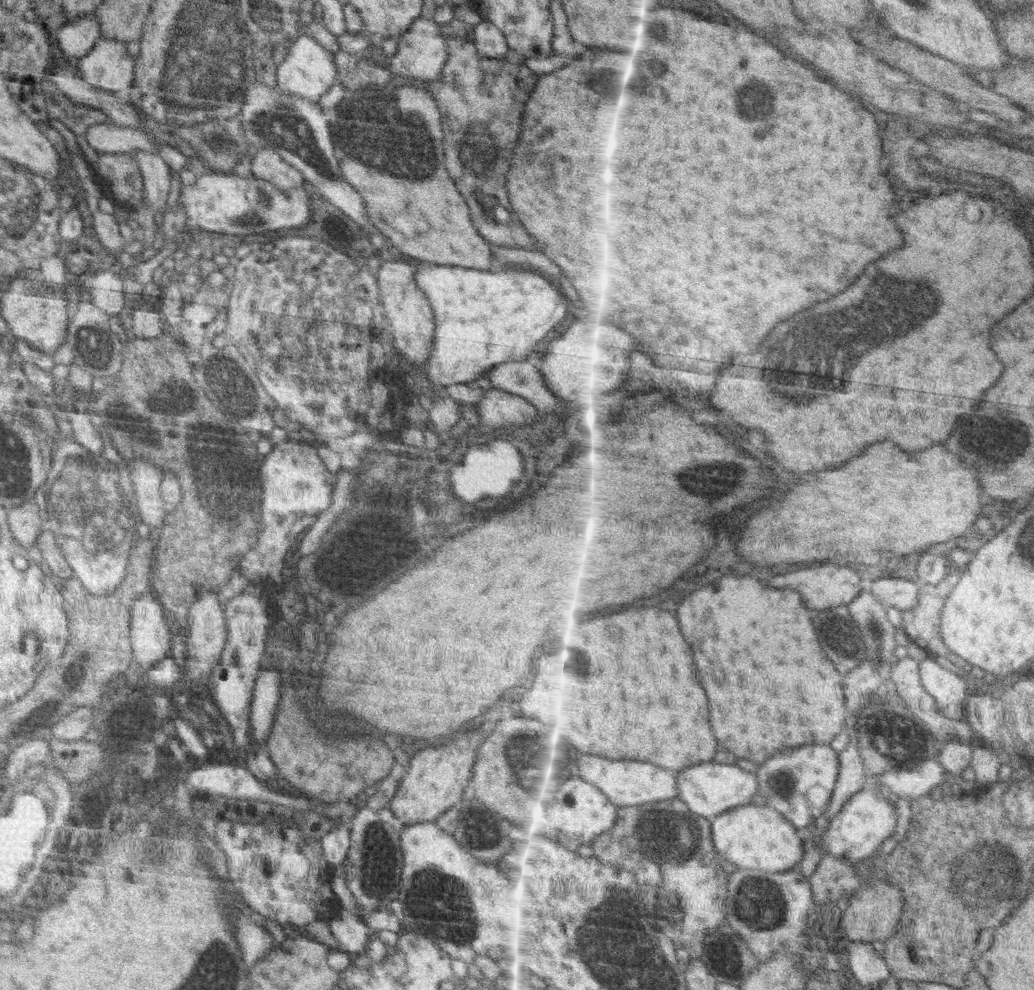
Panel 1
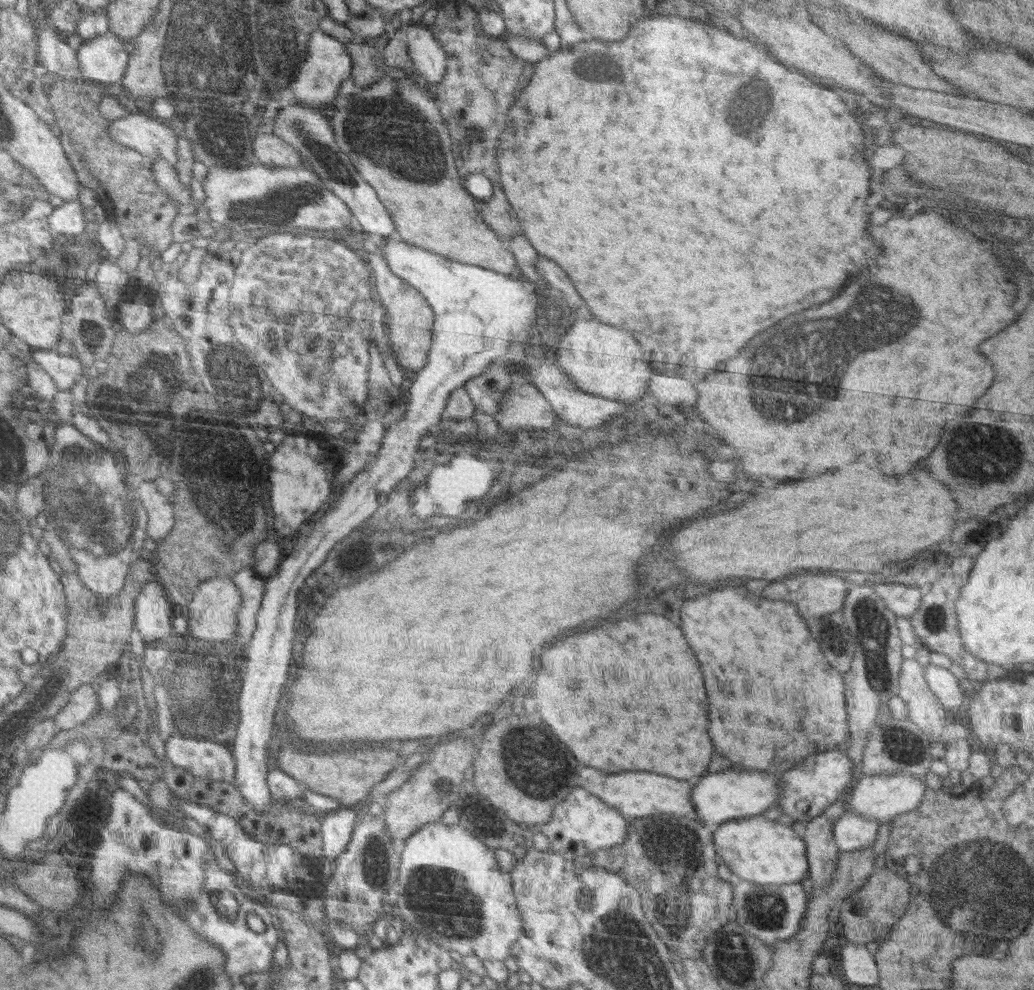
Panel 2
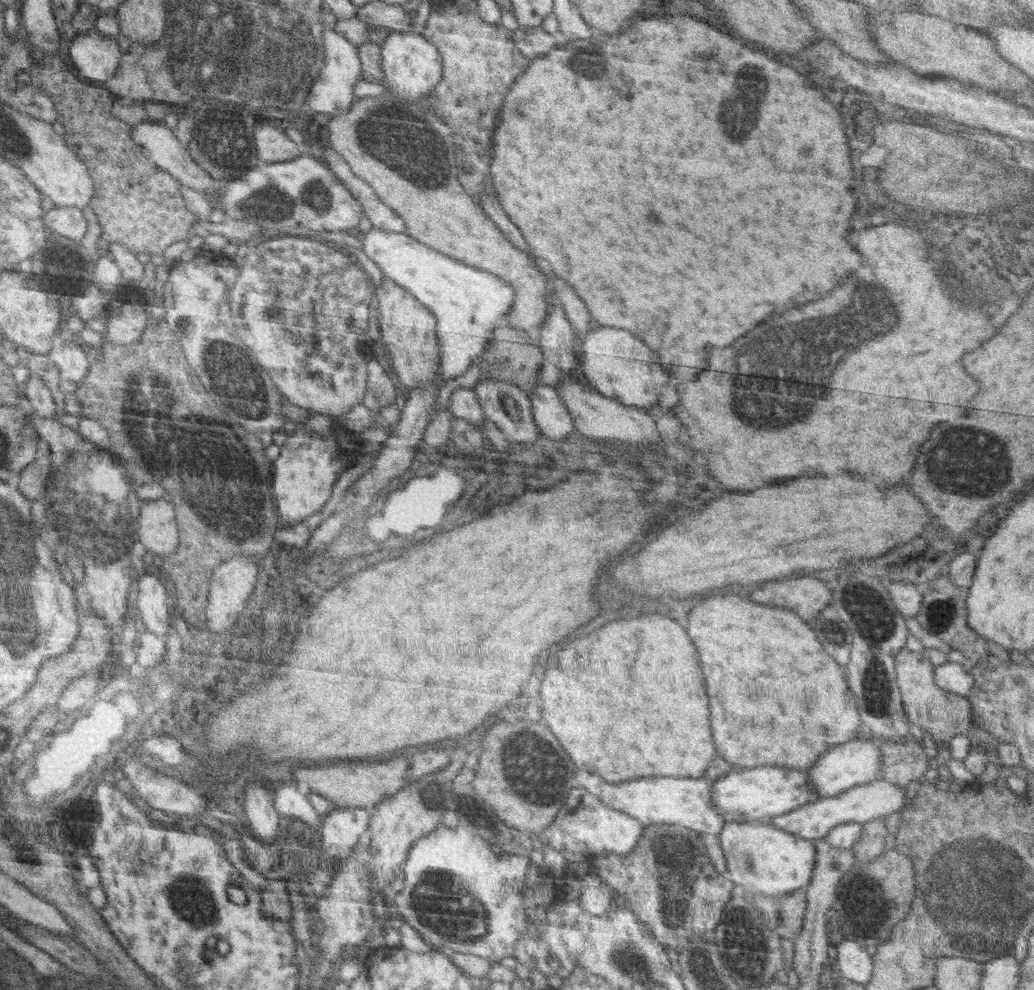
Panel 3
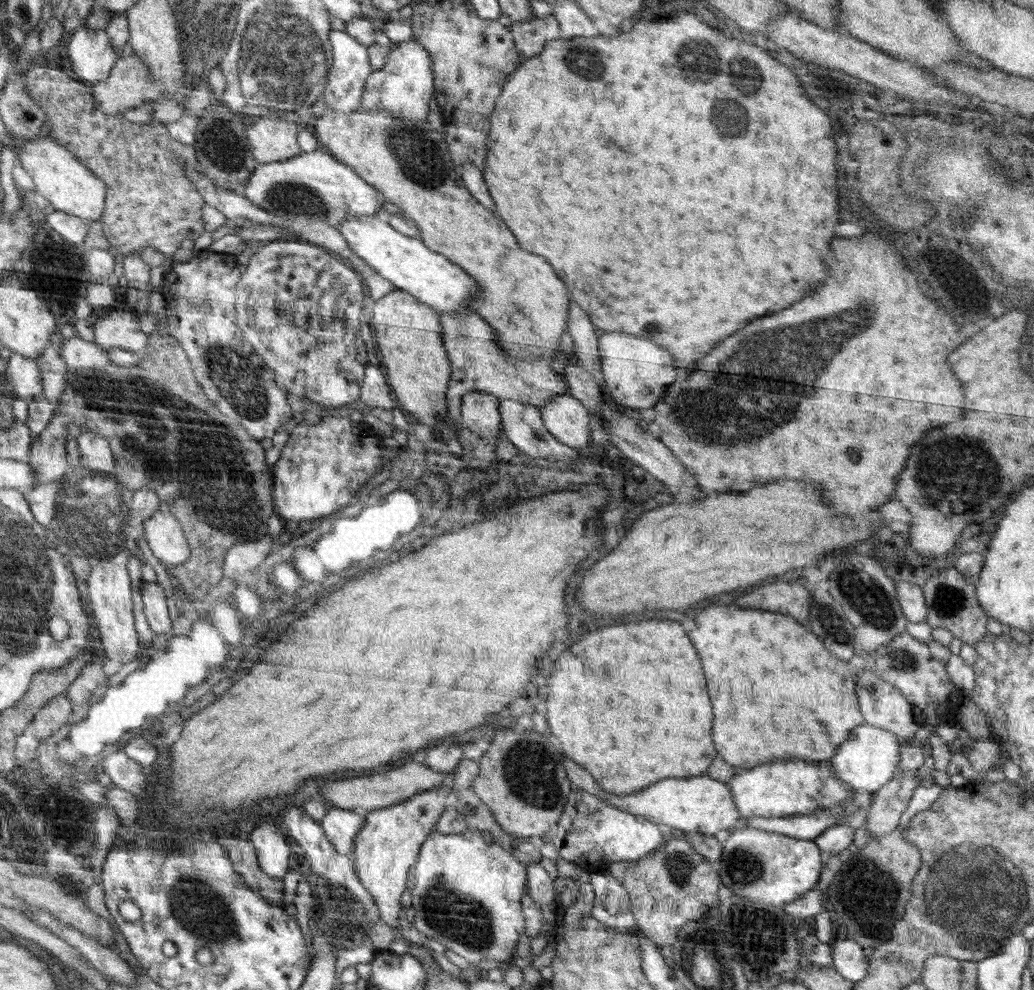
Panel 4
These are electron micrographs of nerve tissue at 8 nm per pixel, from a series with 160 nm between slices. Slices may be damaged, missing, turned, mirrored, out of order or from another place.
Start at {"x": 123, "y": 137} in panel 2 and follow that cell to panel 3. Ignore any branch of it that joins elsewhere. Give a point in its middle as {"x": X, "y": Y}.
{"x": 159, "y": 144}

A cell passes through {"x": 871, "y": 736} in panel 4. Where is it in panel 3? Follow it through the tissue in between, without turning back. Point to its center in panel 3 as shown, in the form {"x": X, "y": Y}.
{"x": 853, "y": 764}

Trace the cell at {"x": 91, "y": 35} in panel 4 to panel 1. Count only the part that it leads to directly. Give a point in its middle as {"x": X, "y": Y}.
{"x": 109, "y": 66}

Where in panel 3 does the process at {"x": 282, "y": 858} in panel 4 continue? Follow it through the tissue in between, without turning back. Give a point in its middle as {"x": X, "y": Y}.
{"x": 266, "y": 825}

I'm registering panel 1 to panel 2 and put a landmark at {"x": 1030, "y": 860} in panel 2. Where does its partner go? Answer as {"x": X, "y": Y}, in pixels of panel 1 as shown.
{"x": 1031, "y": 853}

